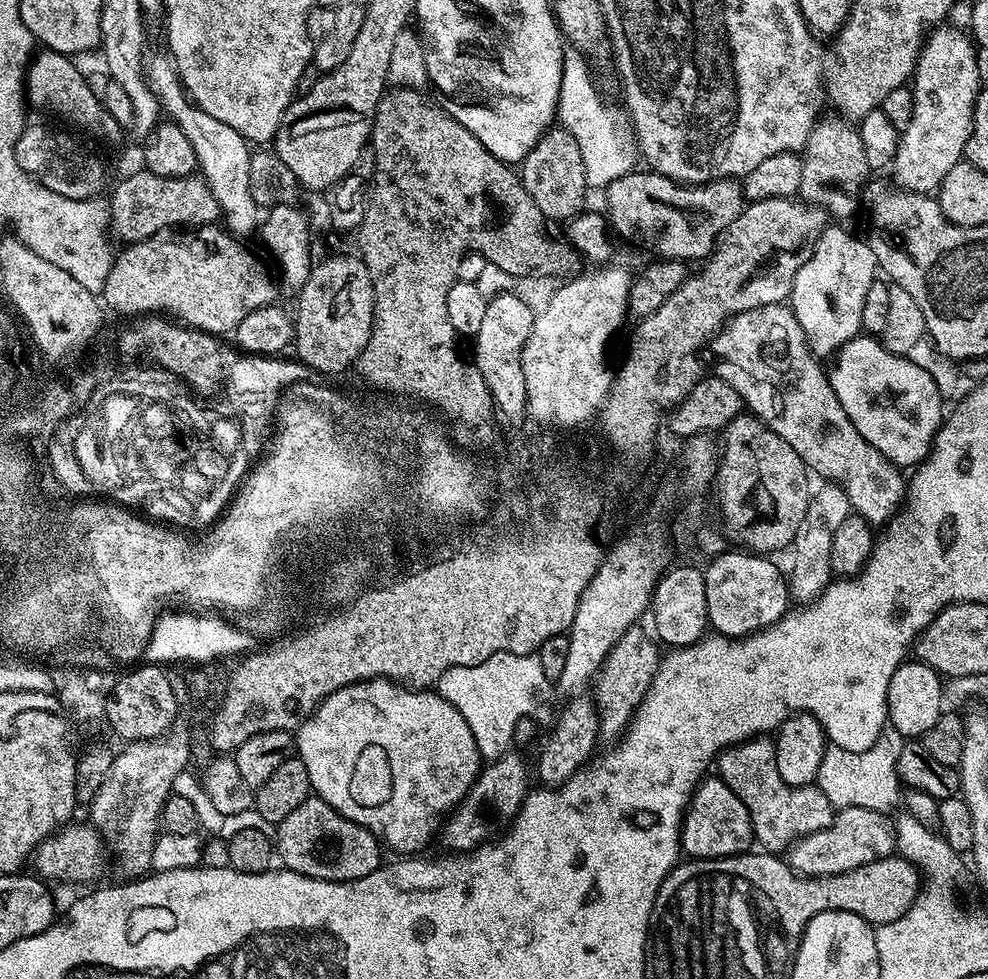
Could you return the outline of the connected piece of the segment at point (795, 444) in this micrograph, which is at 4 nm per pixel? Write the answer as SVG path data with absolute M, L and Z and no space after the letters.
M787 303L758 306L754 310L740 312L731 317L715 336L711 337L710 349L716 355L715 375L730 382L744 400L747 411L774 430L778 438L790 442L794 454L804 460L813 473L828 482L835 482L850 498L853 513L863 516L873 526L883 525L893 519L892 511L899 509L906 500L906 476L892 464L850 422L838 394L834 394L829 373L820 369L821 361L812 355L798 318Z

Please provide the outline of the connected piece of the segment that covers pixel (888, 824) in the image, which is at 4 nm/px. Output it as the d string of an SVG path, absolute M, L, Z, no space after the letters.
M843 808L832 819L826 830L816 831L797 840L788 852L788 861L799 875L833 876L840 872L853 872L858 866L866 866L875 860L881 860L896 852L896 830L893 821L883 812L865 808Z

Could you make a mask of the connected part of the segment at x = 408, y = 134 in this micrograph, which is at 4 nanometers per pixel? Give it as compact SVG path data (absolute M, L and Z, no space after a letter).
M396 86L393 87L391 90L385 91L383 98L380 100L379 106L376 107L376 117L374 118L374 122L372 123L372 134L370 137L370 156L372 152L372 164L376 167L376 173L372 176L372 193L369 196L366 196L366 207L364 210L364 218L362 221L362 229L364 228L364 252L362 251L362 259L364 261L364 265L368 267L370 270L370 276L372 278L372 285L374 286L374 292L376 294L376 313L374 314L374 322L372 323L372 337L370 338L370 342L365 346L362 354L360 355L358 361L358 369L360 368L360 372L362 375L365 376L366 379L369 380L370 383L373 384L376 388L381 388L384 394L391 394L394 396L413 396L414 398L427 398L428 400L432 400L435 404L440 404L441 408L446 408L451 410L452 414L455 416L460 416L461 419L469 420L469 423L483 423L484 419L493 418L494 416L494 399L492 396L491 389L488 388L486 384L486 378L482 376L479 369L476 368L475 363L471 359L464 360L464 356L460 353L460 348L456 343L458 343L458 337L454 329L448 327L448 314L446 312L446 294L448 292L449 284L453 283L454 277L457 275L455 274L456 271L460 268L460 263L464 260L464 255L467 252L481 252L482 255L485 256L488 260L493 260L494 263L497 264L498 267L501 268L504 272L509 272L510 275L516 276L560 276L563 277L565 274L572 274L577 271L576 268L576 259L578 259L578 253L575 248L569 243L567 239L561 238L559 240L556 236L547 236L544 233L544 227L546 227L546 221L544 215L542 214L542 210L538 210L538 206L534 206L534 198L530 198L530 194L526 189L524 189L523 184L520 182L520 177L517 175L515 171L509 165L503 164L498 158L494 158L494 154L490 154L490 150L486 150L482 146L482 142L478 142L478 138L474 138L474 134L470 134L470 130L466 130L466 126L462 126L461 124L453 118L453 116L448 113L448 111L441 106L439 103L435 104L432 100L427 100L424 97L425 93L423 91L410 88L407 86Z

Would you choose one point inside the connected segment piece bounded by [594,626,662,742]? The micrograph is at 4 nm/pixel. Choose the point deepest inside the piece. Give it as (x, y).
(625, 678)

